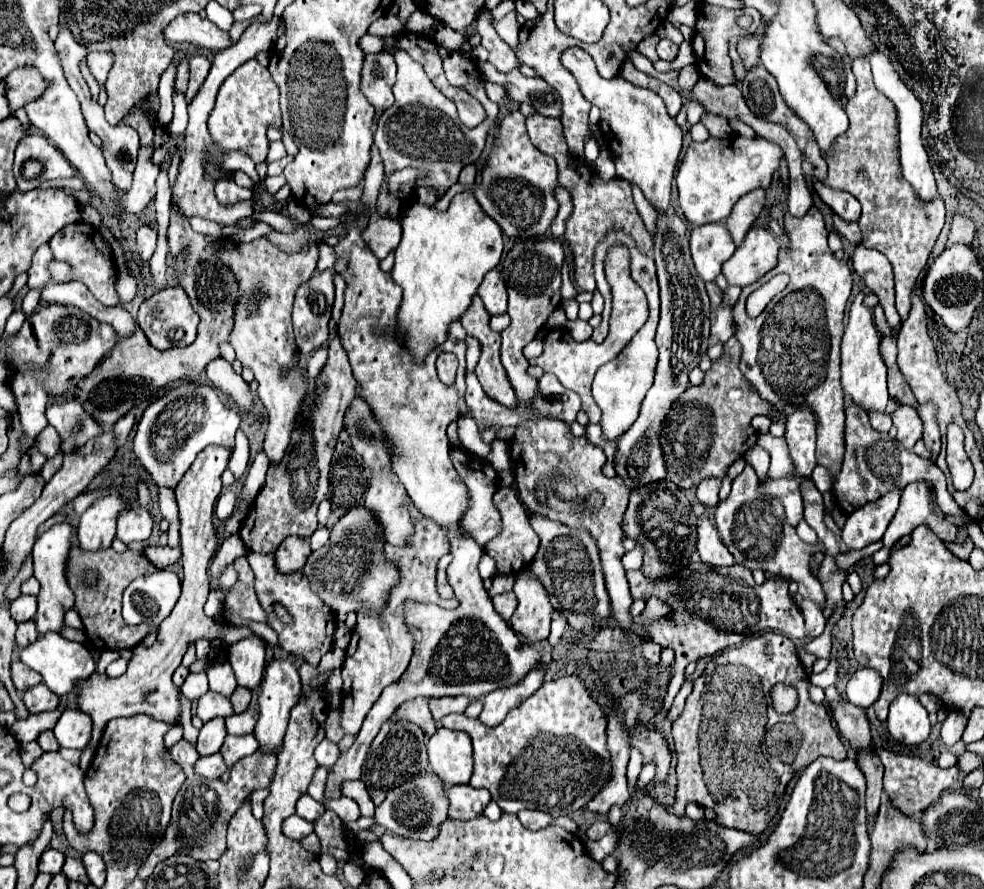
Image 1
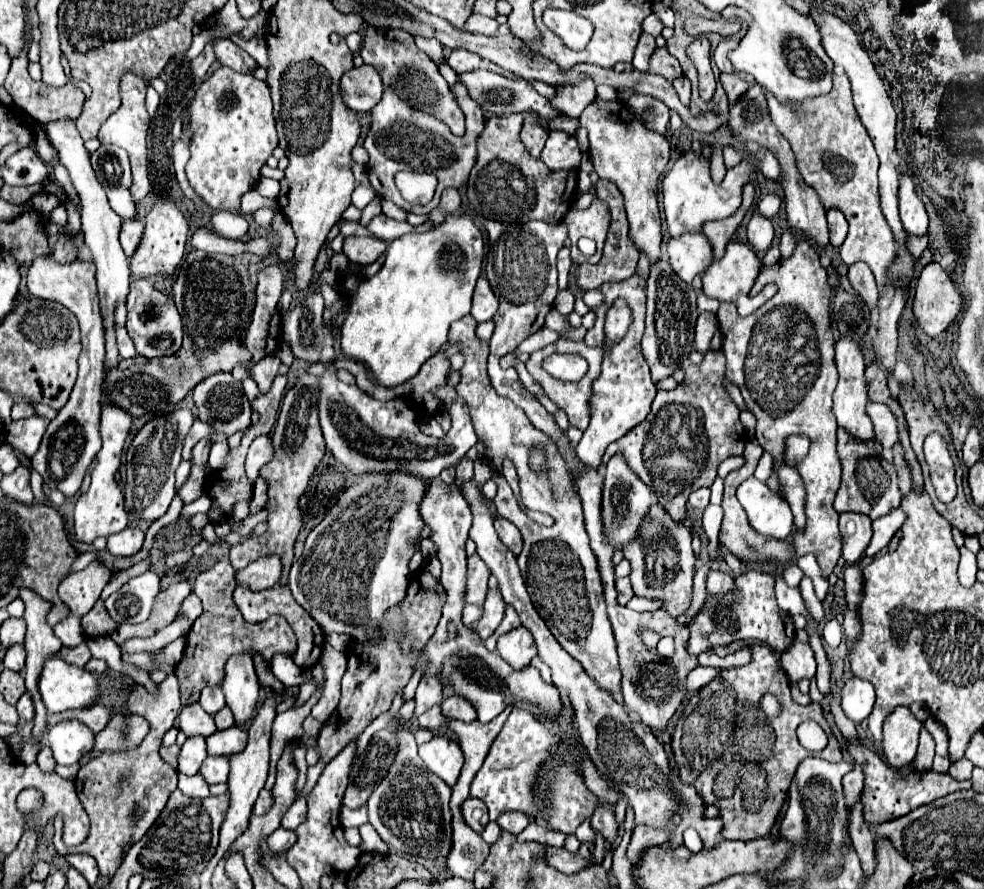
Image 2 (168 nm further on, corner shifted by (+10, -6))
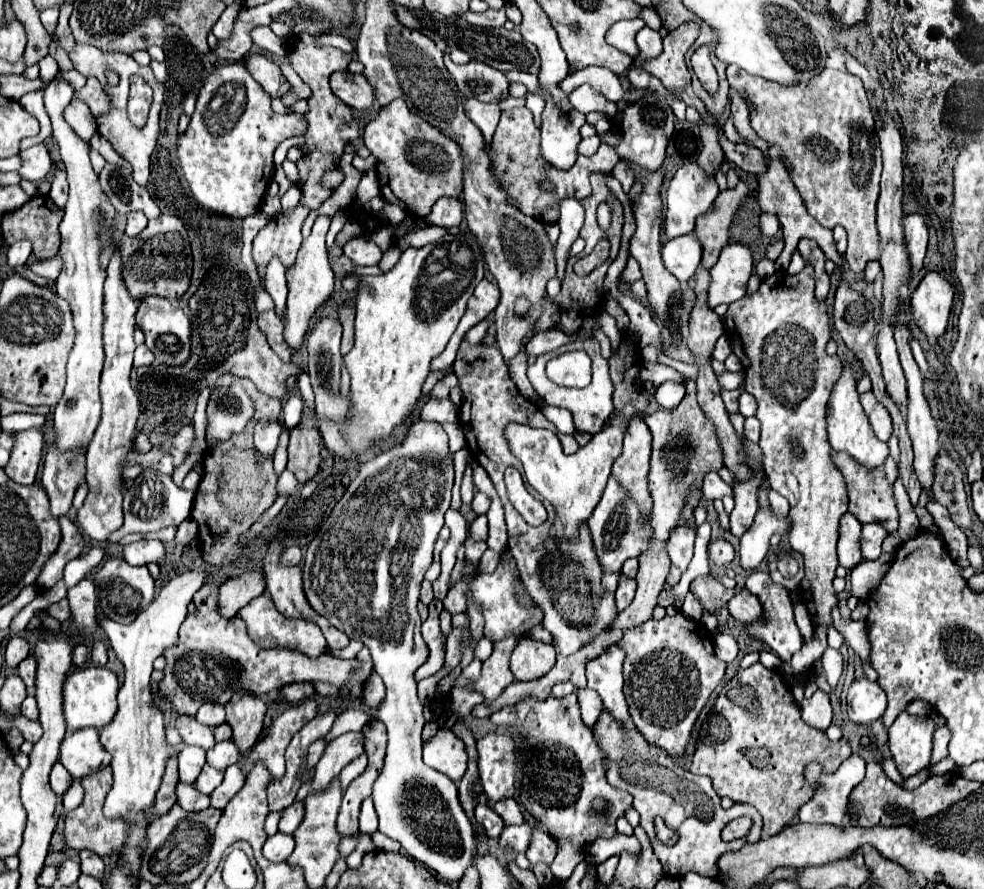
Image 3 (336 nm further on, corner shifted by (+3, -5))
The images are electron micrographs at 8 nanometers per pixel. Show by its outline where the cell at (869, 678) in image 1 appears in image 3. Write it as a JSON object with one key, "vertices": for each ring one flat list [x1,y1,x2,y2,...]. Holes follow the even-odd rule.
{"vertices":[[870,679,854,681,848,689,848,715,854,723,872,723,886,709,886,693]]}

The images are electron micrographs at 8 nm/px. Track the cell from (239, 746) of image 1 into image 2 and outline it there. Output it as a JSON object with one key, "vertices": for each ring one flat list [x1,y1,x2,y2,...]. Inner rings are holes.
{"vertices":[[209,756,207,760,203,760,199,774,203,776,203,780,207,784,227,782,227,776,229,776,229,756,225,756,225,758]]}

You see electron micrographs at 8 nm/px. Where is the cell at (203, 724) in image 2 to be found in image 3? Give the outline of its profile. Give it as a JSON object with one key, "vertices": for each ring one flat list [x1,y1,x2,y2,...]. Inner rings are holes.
{"vertices":[[180,715,176,719,176,729,180,731,182,739,188,745,200,745,204,749,212,749,216,739,214,739,214,727,208,727,200,723,196,717,190,715]]}

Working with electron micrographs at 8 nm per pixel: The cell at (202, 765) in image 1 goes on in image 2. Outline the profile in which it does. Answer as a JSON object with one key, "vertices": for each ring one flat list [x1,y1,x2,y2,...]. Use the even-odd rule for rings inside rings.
{"vertices":[[179,774,179,790,189,798,207,798,209,796,209,786,201,778,201,774,195,774,195,776]]}

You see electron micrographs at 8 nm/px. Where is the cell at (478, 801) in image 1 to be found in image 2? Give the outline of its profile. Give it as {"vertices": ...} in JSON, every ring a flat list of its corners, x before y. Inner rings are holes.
{"vertices":[[467,798,463,802,463,816,465,822,477,832,481,834,485,830,485,826,489,824,489,816,487,816,487,806,483,802,479,802,477,798]]}

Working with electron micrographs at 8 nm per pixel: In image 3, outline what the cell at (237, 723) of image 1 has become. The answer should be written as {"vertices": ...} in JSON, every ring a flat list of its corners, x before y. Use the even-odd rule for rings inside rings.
{"vertices":[[226,739,226,741,216,743,216,745,208,751,206,757,208,757,208,763,210,763,212,767,224,771,226,767,234,765,234,763,242,757,242,753,240,753,240,749,236,747,234,739]]}

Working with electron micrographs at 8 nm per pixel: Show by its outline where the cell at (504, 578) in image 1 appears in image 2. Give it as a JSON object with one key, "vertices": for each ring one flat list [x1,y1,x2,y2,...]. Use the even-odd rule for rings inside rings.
{"vertices":[[466,604,462,611,462,622,466,626,471,626,480,619,483,613,482,611,483,609,478,606]]}

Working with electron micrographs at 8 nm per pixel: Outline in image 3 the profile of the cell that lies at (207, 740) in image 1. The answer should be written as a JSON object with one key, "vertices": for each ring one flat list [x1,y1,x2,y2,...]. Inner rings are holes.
{"vertices":[[198,745,184,747,184,749,178,753,180,781,184,781,184,783,194,783,204,765,206,765,206,749,200,749]]}

